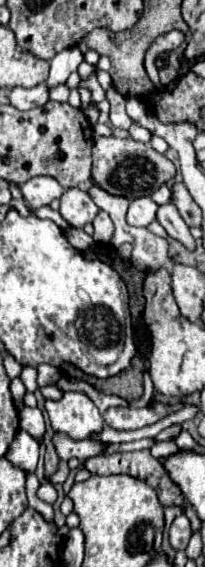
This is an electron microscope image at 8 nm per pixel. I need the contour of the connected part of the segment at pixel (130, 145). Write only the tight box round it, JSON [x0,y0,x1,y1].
[91,137,175,201]

